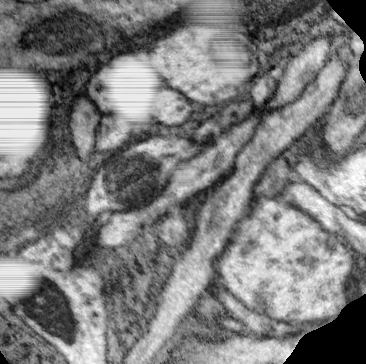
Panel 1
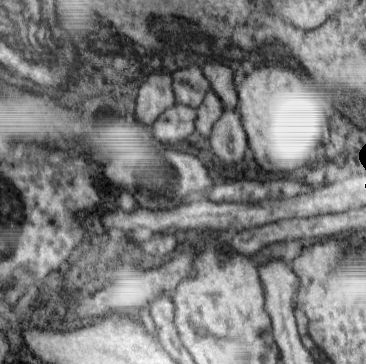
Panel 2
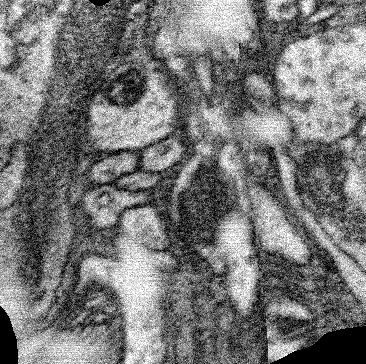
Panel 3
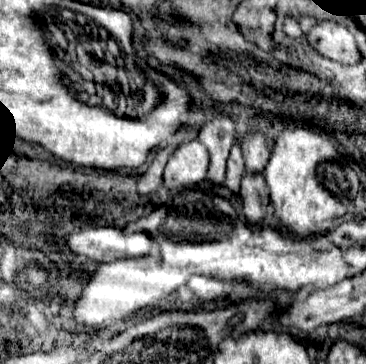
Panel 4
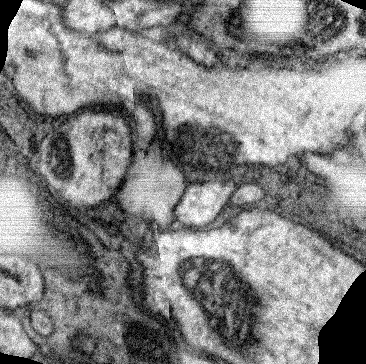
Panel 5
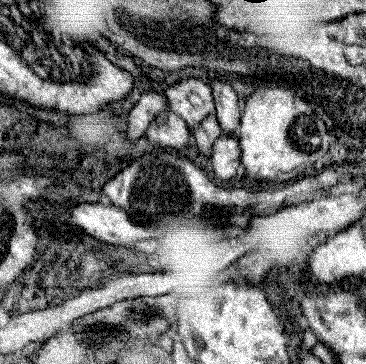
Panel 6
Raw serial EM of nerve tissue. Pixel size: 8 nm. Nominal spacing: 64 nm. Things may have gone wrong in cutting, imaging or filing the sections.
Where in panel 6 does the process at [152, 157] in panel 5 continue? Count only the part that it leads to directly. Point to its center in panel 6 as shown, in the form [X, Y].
[209, 132]

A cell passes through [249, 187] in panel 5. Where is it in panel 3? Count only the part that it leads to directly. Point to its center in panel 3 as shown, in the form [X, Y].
[163, 260]

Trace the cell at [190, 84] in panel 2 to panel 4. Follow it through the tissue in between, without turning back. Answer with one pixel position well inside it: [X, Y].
[219, 136]

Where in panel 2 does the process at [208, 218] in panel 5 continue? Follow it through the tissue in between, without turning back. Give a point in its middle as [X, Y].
[178, 124]

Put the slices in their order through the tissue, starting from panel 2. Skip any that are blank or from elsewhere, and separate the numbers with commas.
2, 1, 6, 3, 4, 5

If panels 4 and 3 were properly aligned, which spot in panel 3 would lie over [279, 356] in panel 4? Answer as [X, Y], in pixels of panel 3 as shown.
[302, 71]

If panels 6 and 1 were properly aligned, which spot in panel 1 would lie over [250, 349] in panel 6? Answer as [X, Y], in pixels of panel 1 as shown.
[309, 259]

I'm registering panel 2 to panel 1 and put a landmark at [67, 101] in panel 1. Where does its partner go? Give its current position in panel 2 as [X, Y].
[147, 80]

